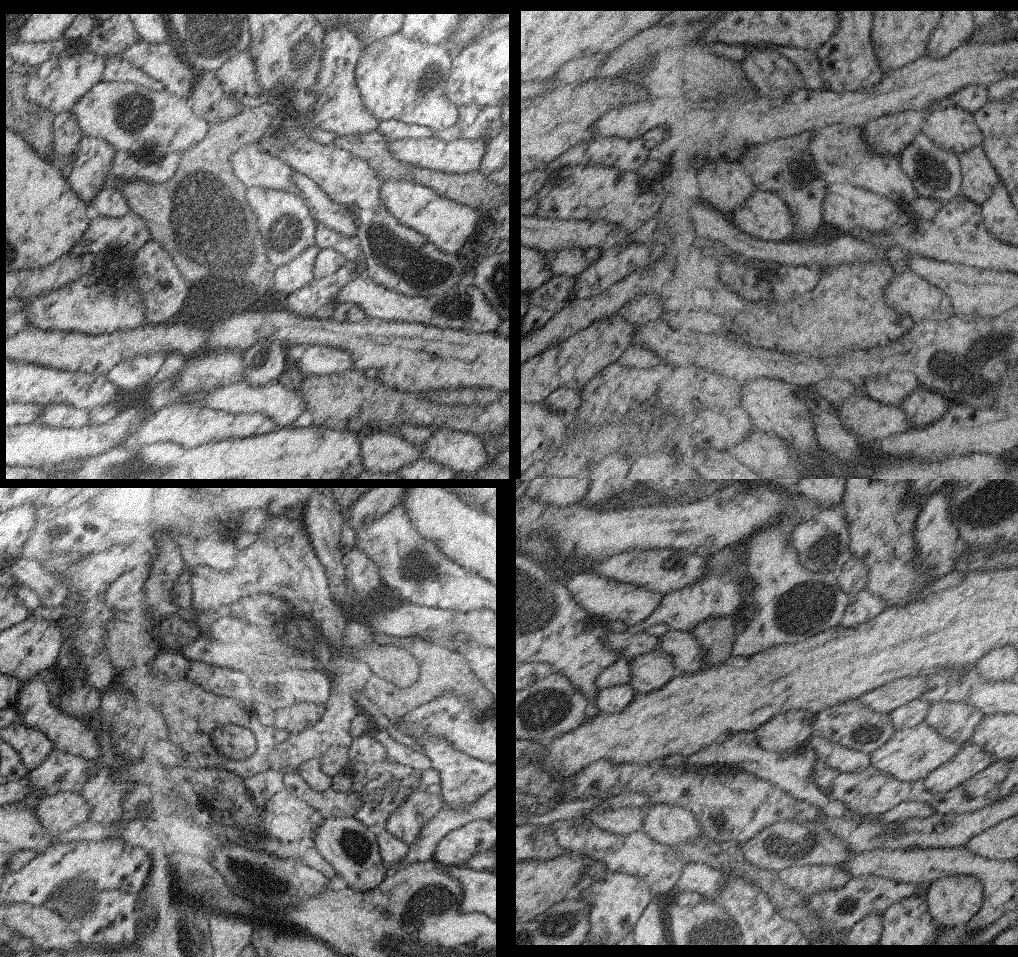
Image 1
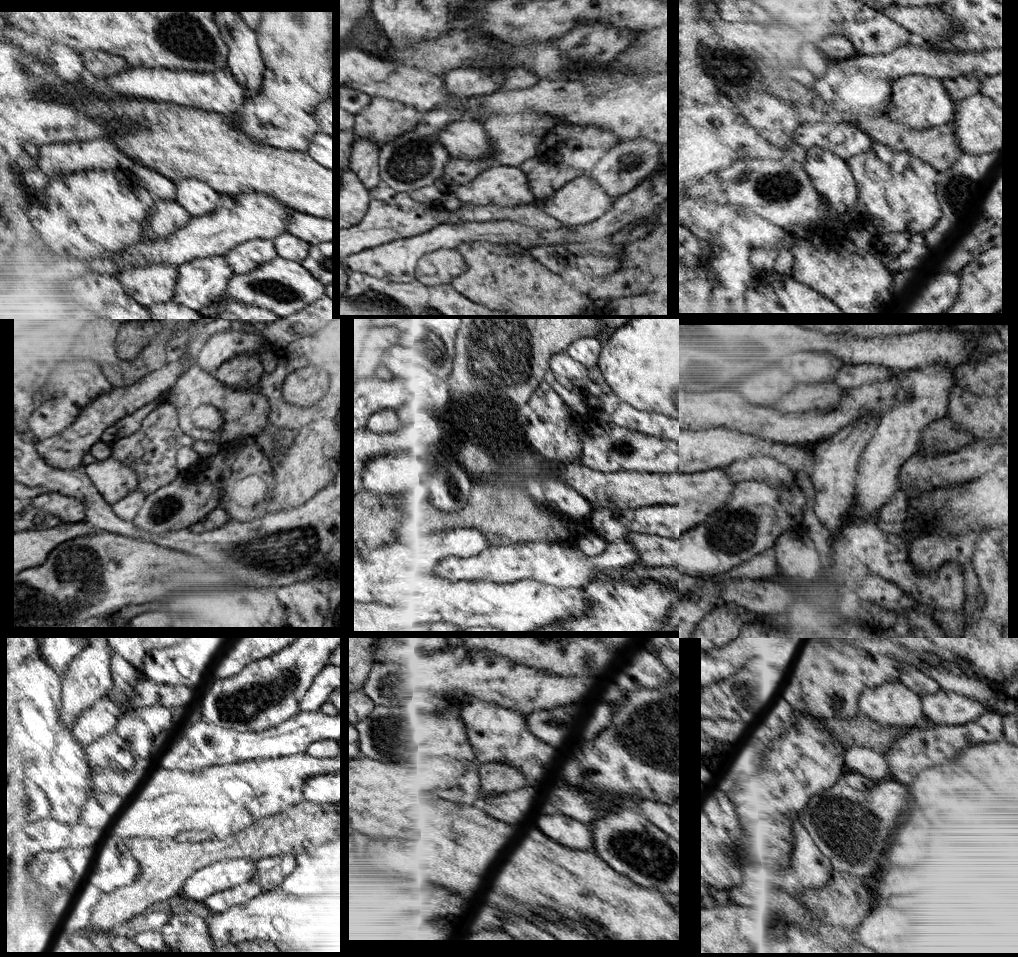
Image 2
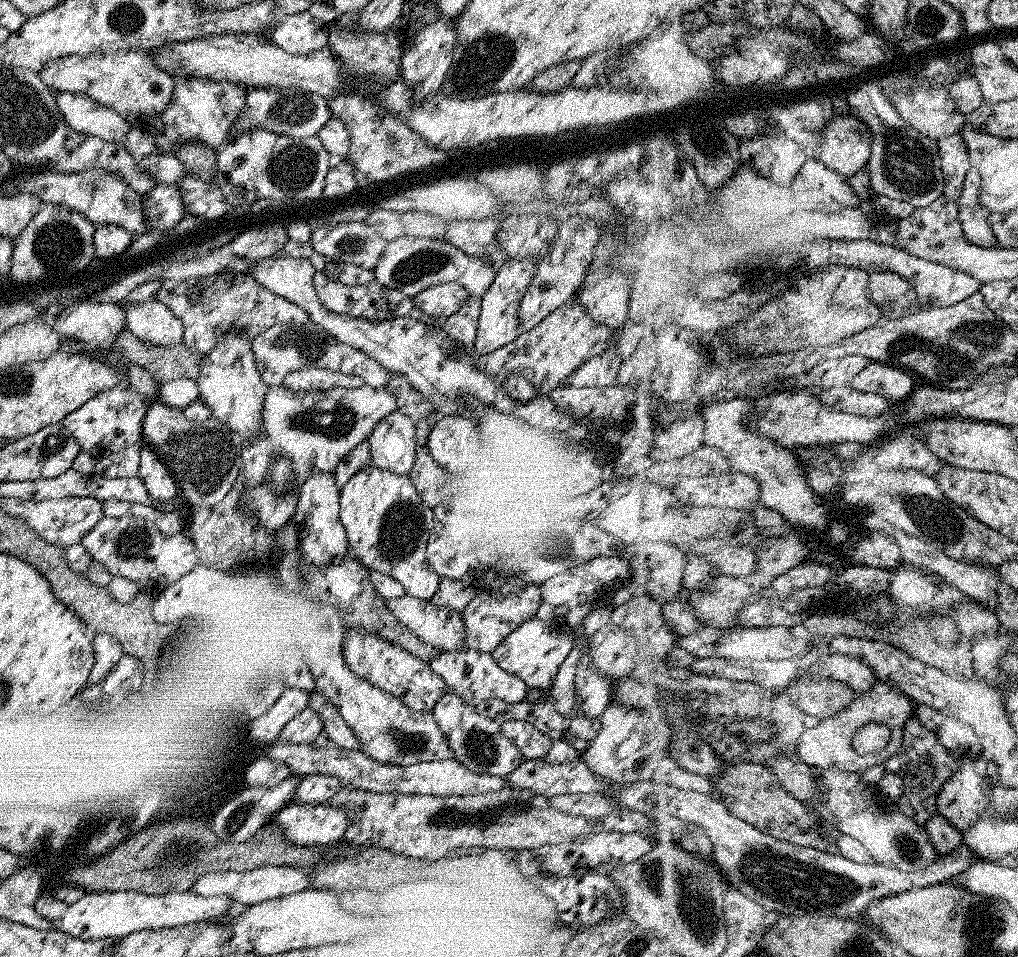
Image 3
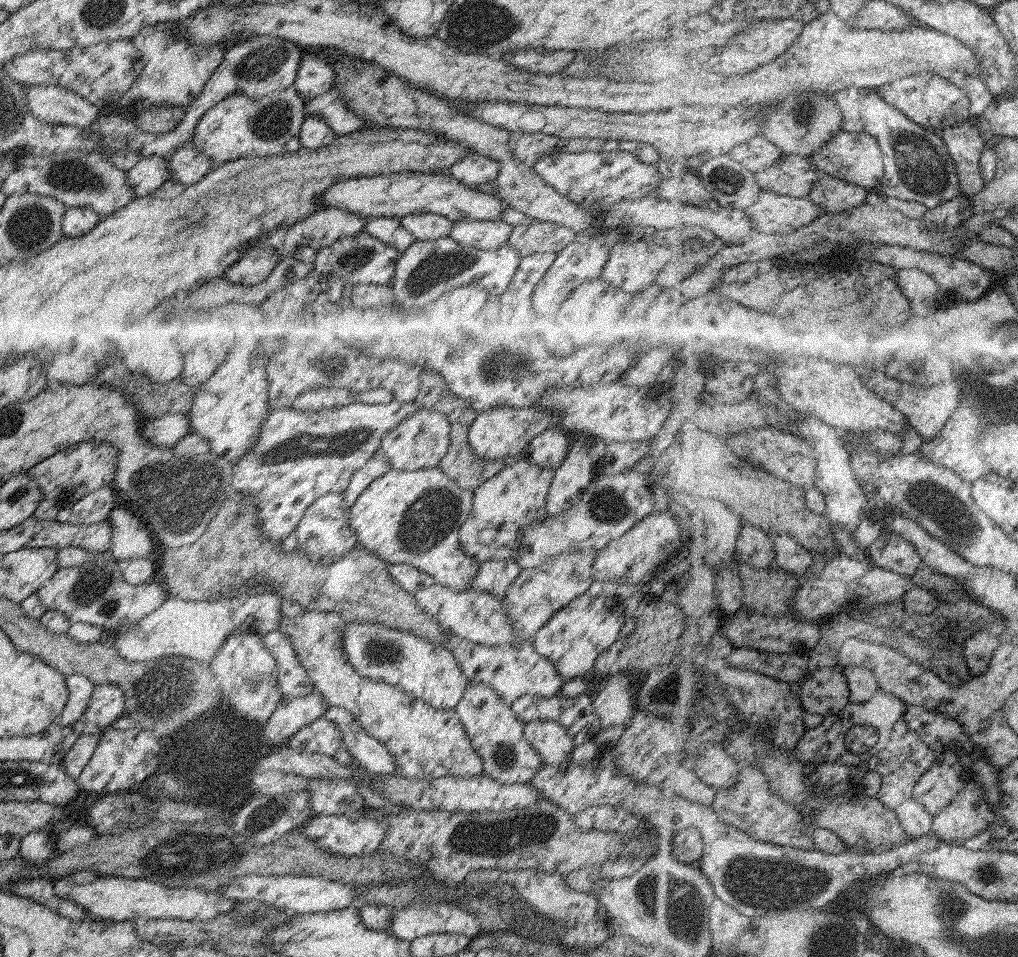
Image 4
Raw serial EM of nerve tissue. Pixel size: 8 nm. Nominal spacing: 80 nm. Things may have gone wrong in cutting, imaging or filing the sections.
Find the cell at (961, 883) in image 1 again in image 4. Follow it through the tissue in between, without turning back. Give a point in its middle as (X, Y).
(499, 432)

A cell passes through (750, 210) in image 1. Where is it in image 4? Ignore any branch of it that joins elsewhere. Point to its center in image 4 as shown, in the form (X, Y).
(775, 214)

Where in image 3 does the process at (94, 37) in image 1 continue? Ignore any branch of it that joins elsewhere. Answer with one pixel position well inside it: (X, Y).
(125, 464)

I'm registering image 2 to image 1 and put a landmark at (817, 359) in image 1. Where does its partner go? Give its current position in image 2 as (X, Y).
(885, 343)

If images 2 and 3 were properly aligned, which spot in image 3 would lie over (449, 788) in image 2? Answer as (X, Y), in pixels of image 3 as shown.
(244, 194)

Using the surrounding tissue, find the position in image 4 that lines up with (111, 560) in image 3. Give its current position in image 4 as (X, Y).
(69, 611)

